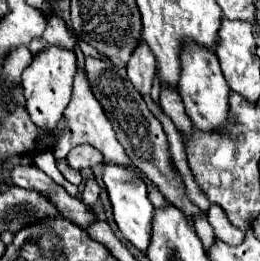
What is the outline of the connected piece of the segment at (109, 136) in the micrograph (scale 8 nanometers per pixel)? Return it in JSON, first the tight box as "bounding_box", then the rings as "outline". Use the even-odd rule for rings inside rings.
{"bounding_box":[52,72,144,180],"outline":[[[76,72],[76,78],[74,78],[74,90],[72,90],[72,100],[64,112],[66,120],[68,120],[68,128],[66,132],[60,136],[60,142],[52,148],[52,154],[56,158],[66,158],[68,152],[74,148],[74,146],[80,146],[80,144],[92,144],[94,148],[98,148],[104,156],[104,162],[106,164],[112,164],[112,166],[122,166],[122,168],[128,168],[130,172],[134,172],[140,180],[144,180],[144,172],[132,164],[130,156],[126,154],[126,150],[120,146],[120,142],[116,140],[114,136],[114,130],[112,130],[112,124],[110,120],[106,118],[100,102],[92,96],[92,90],[88,86],[88,80],[86,80],[86,74],[82,72]]]}

